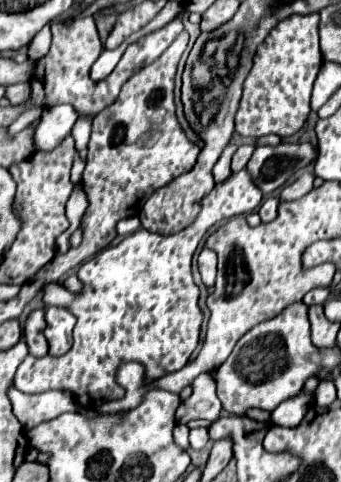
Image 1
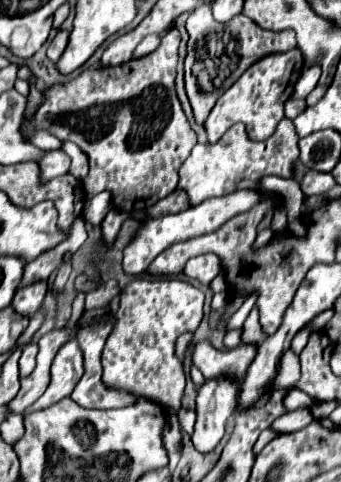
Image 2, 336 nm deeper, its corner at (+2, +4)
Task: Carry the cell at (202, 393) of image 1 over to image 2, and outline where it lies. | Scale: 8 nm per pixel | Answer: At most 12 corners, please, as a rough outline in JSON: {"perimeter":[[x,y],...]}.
{"perimeter":[[257,292],[252,293],[232,315],[227,331],[243,326],[255,305]]}

